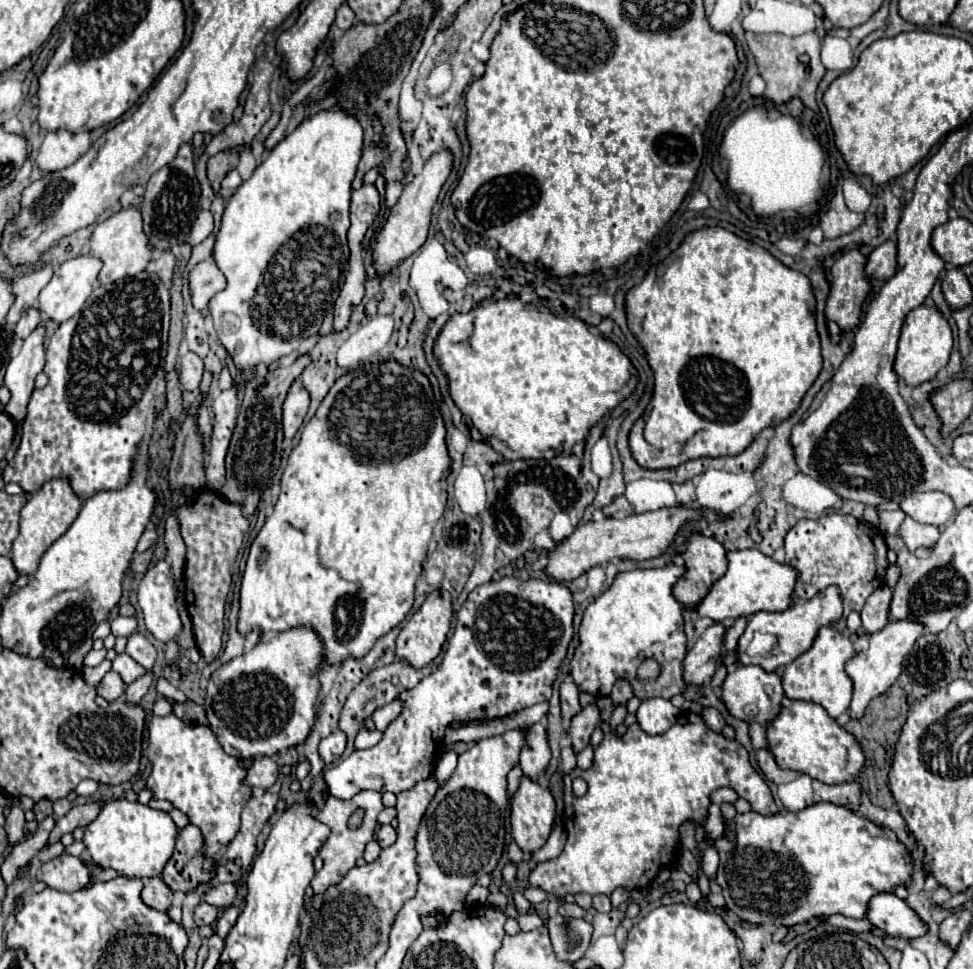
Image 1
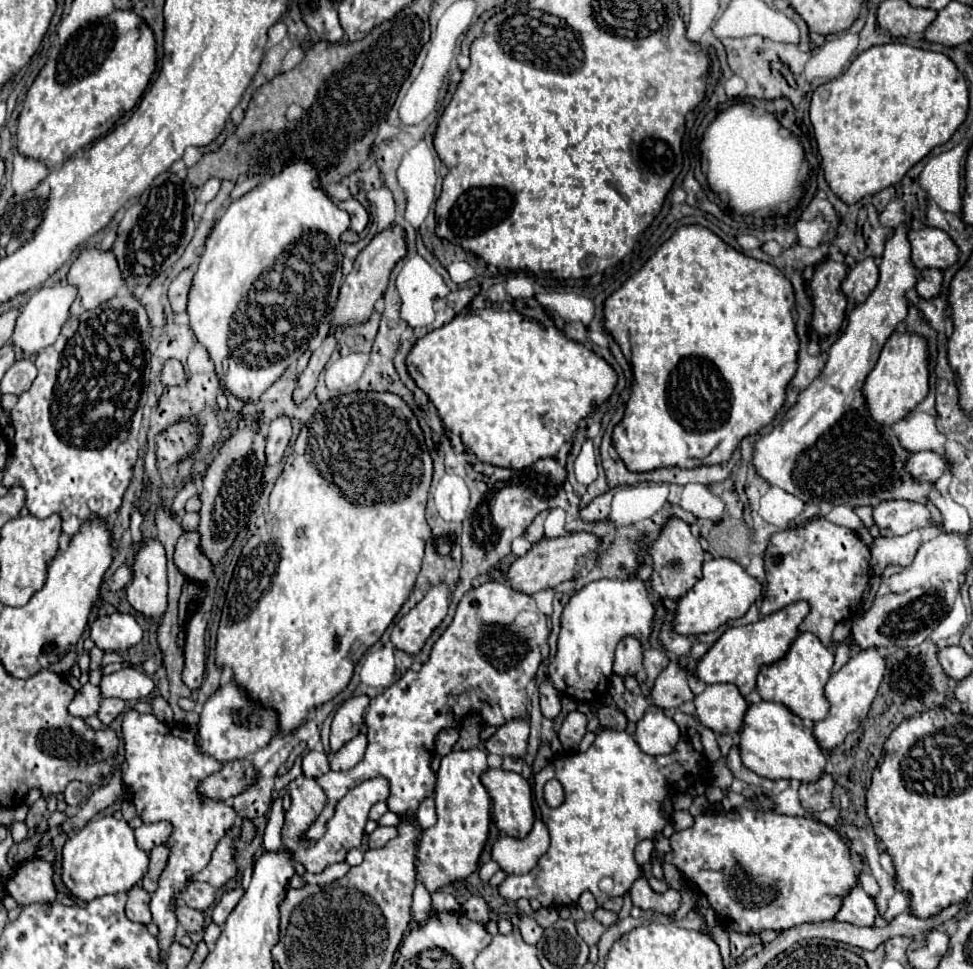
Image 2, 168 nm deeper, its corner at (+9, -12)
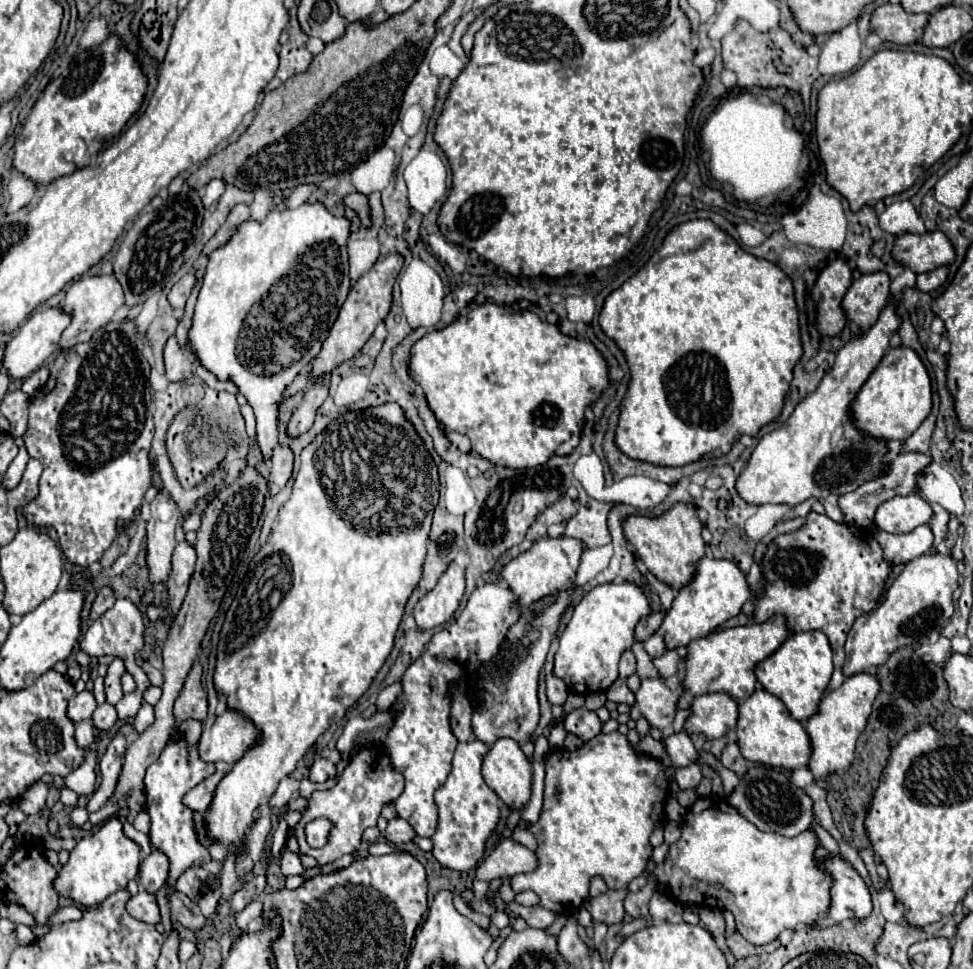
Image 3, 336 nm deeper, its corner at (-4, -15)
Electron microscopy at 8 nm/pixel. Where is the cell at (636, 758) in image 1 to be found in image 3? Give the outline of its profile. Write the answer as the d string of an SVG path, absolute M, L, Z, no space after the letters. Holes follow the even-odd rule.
M618 730L598 734L576 752L552 750L546 758L542 814L536 824L530 824L530 832L538 840L536 854L540 864L530 874L512 876L512 890L516 894L534 890L540 896L540 904L556 914L572 914L578 910L588 900L588 886L594 876L602 876L610 890L626 890L628 884L646 870L652 856L648 838L662 826L662 804L668 798L668 784L668 768L644 752L634 752L634 746Z

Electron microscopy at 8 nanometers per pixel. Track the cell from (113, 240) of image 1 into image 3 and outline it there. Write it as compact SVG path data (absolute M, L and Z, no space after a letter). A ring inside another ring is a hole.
M98 274L98 276L80 276L78 280L72 282L72 286L68 288L66 300L64 300L64 310L72 312L72 322L70 326L64 330L60 346L62 348L70 348L78 342L86 342L92 338L92 334L110 322L112 314L116 312L116 308L120 308L124 304L124 292L122 286L118 284L118 280L114 280L114 274L106 276L106 274Z

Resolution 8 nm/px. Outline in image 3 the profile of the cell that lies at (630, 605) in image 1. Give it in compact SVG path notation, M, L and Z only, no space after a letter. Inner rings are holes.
M610 582L592 588L576 604L572 620L560 636L560 646L554 656L554 674L564 680L574 694L606 692L618 680L618 660L622 652L632 646L634 626L650 612L650 602L636 584Z

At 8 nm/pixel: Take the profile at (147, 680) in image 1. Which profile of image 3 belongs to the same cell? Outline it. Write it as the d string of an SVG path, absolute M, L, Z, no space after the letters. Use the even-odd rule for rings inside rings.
M108 702L102 704L102 706L98 706L96 712L94 712L94 716L92 716L94 726L100 728L100 730L106 730L106 732L116 724L116 720L118 720L118 712L116 712L116 708L114 708L112 704L108 704Z

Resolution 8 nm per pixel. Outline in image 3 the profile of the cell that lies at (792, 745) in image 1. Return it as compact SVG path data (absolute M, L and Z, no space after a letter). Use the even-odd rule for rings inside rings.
M756 688L756 692L740 704L736 734L738 734L740 752L746 760L768 764L774 768L784 768L790 772L798 768L808 768L810 764L812 744L806 728L790 716L782 700L778 700L764 688Z

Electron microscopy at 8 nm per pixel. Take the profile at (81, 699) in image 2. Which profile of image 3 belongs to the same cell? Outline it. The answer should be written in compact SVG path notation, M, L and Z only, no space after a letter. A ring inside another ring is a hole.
M84 690L70 700L68 716L70 716L72 722L78 724L82 720L90 720L90 716L94 714L94 708L98 708L98 702L96 702L94 694L90 690Z

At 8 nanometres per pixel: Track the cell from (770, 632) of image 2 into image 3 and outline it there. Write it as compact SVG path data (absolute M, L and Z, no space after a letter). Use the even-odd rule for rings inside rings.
M772 616L762 624L748 624L738 628L728 628L722 632L712 632L708 638L700 638L688 644L686 654L686 678L684 688L694 696L712 694L712 692L728 692L734 700L748 700L756 690L754 668L758 662L766 660L782 640L790 636L786 628L786 616Z

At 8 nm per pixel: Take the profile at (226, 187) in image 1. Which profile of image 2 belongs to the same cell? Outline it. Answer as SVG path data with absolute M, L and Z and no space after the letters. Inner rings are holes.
M211 177L211 179L199 189L199 197L197 197L197 201L199 201L199 203L209 203L209 201L217 195L219 187L221 187L221 181L215 179L215 177Z

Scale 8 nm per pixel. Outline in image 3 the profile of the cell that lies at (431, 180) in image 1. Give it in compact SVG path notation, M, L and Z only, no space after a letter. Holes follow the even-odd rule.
M394 252L386 258L380 258L358 282L352 284L352 290L340 308L340 314L330 330L330 336L322 344L322 352L312 362L312 378L320 378L324 374L330 374L340 362L350 360L368 342L368 338L372 336L378 322L382 322L390 310L392 286L394 286L396 276L402 266L404 266L402 254Z

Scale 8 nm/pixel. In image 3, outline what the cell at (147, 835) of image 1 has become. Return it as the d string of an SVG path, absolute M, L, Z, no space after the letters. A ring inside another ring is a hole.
M110 818L100 826L98 832L78 840L76 848L70 852L68 864L60 868L54 888L62 896L68 896L84 906L98 906L110 894L124 890L130 880L136 880L142 860L140 852L142 848L138 848L138 844L124 834L122 822L118 818Z

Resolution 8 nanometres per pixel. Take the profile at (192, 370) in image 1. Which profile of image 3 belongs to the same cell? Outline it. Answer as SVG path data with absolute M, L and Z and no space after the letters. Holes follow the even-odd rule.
M174 336L166 342L166 348L164 348L164 364L166 364L166 378L170 382L180 382L180 380L192 378L192 362L180 350L180 346L176 344L176 338Z

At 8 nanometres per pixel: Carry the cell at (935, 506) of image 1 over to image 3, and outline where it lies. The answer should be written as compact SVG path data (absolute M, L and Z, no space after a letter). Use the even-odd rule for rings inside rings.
M918 494L894 496L886 500L874 516L874 524L890 534L906 534L918 526L924 526L934 516L930 504Z

